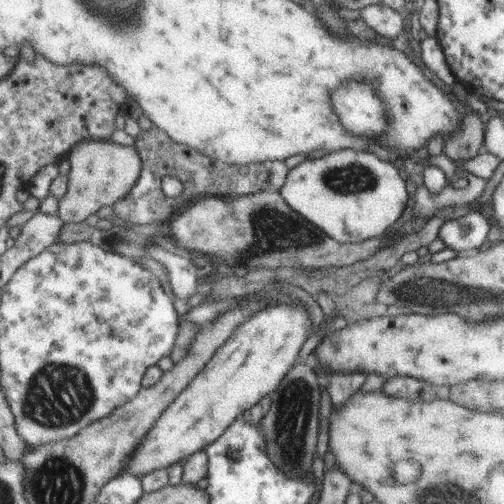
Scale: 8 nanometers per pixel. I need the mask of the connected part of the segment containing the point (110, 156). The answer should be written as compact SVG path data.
M83 140L68 155L70 165L67 194L58 201L56 215L65 222L85 222L105 206L123 200L141 176L142 157L134 145L120 145L112 140Z

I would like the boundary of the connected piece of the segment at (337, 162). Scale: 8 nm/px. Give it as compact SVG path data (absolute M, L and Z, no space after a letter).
M351 148L327 154L323 158L302 160L287 171L283 185L277 190L281 192L290 208L295 209L303 218L323 229L323 232L341 244L359 244L381 236L401 216L407 202L405 184L389 162L383 162L377 156L371 156L369 152Z

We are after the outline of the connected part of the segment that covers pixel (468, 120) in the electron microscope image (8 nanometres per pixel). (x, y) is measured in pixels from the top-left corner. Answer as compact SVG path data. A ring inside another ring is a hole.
M475 112L463 115L463 124L459 125L459 132L445 140L441 153L455 162L458 166L465 160L471 160L482 151L483 126Z

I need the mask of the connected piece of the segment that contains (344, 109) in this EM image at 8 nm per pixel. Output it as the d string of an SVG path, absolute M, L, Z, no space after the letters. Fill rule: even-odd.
M351 80L331 94L331 104L345 128L351 128L355 136L367 136L371 140L386 132L389 117L377 94L360 80Z

